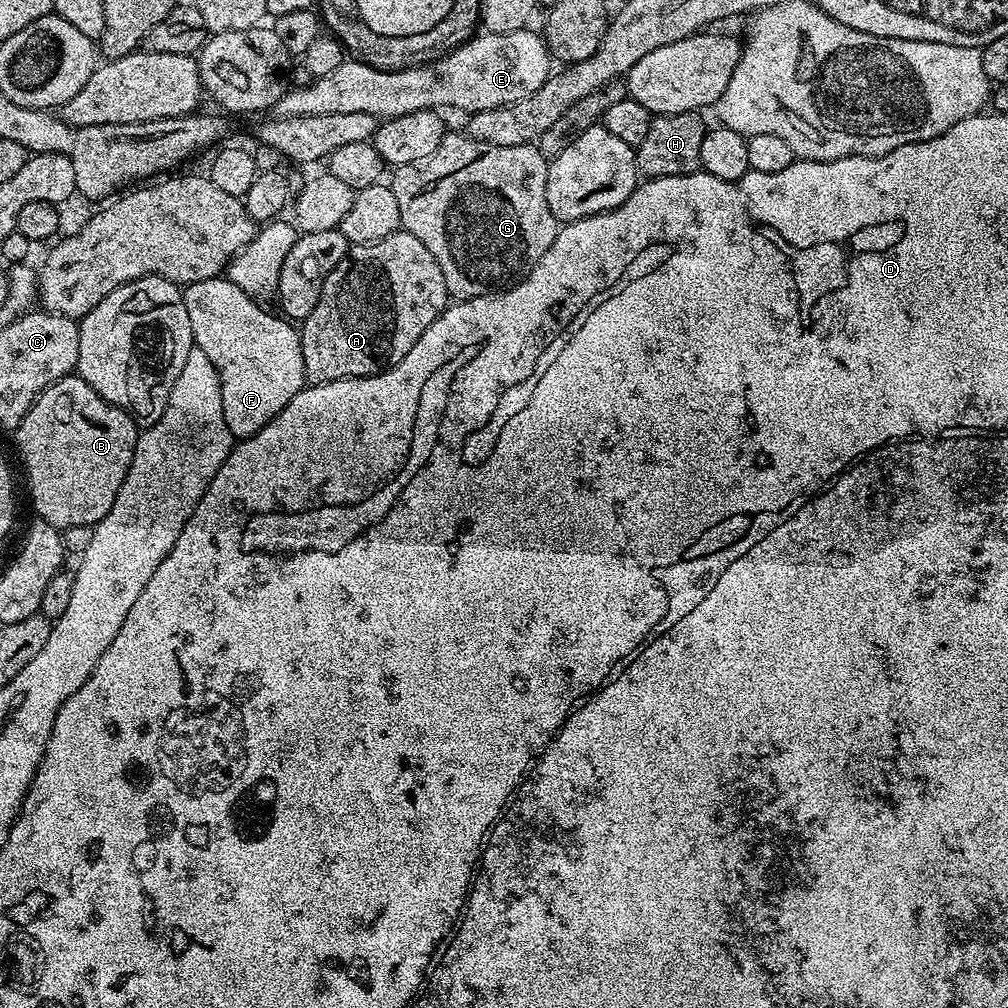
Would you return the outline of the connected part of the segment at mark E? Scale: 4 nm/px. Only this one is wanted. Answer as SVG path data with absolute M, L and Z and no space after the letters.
M532 31L476 34L468 43L452 49L431 64L419 64L417 68L404 68L401 72L379 72L369 64L348 58L331 74L293 87L293 92L292 89L285 91L274 105L274 112L277 116L370 114L391 118L423 108L457 108L463 114L494 110L494 106L506 106L534 94L553 71L554 60L543 35Z

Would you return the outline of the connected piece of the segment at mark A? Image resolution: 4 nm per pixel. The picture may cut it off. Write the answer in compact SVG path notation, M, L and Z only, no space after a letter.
M401 230L390 234L385 240L351 245L342 262L330 270L322 286L318 306L310 310L298 328L307 379L312 384L325 384L351 376L376 376L385 372L410 354L410 346L426 334L428 327L449 303L446 278L442 278L438 262L434 262L430 250L426 250L414 234Z

